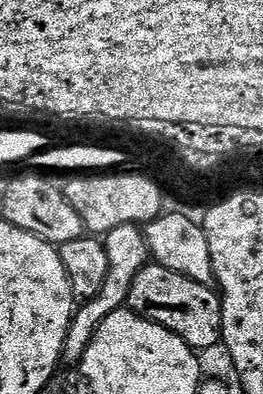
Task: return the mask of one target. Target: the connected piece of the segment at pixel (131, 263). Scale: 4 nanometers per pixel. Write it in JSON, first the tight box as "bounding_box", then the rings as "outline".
{"bounding_box":[63,224,150,360],"outline":[[[122,224],[103,235],[102,241],[106,248],[106,257],[110,260],[110,269],[106,271],[106,280],[103,281],[98,296],[94,296],[94,300],[89,302],[79,303],[78,309],[73,313],[64,345],[63,357],[65,359],[78,360],[82,357],[90,340],[94,340],[94,332],[102,324],[102,320],[106,320],[106,316],[110,316],[116,310],[125,309],[128,293],[134,284],[134,276],[138,276],[138,272],[142,272],[142,268],[150,262],[144,231],[139,225]]]}

